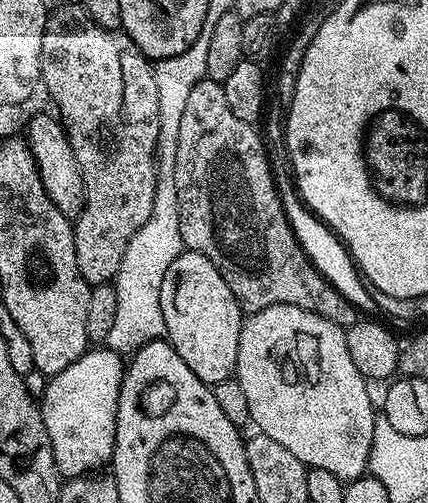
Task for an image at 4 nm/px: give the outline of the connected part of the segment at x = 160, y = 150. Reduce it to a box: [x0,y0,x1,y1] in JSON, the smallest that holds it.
[108,27,211,355]

